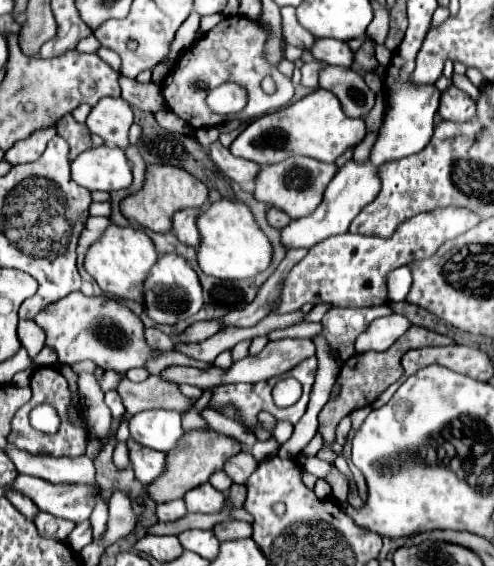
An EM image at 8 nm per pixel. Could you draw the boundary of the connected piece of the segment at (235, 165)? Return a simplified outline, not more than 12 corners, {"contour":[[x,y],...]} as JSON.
{"contour":[[219,141],[209,149],[215,165],[235,183],[255,181],[261,167],[239,159]]}

